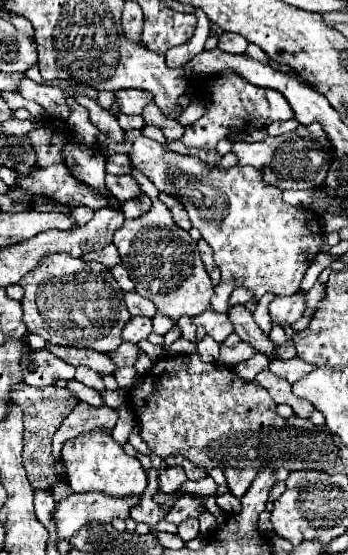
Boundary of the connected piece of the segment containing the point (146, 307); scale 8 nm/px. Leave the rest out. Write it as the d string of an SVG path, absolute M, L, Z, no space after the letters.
M126 292L126 294L124 294L124 300L126 300L128 312L130 312L132 316L148 316L148 318L154 318L156 306L152 304L152 300L142 298L142 296L138 296L136 292Z

